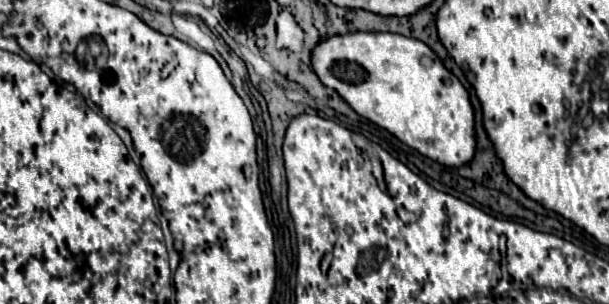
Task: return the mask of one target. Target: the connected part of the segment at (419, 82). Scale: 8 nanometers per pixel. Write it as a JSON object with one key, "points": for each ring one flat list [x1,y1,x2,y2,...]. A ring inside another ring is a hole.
{"points":[[349,32,323,36,311,50,311,66,317,78,335,90,359,116,385,128,419,154,445,164,463,166,475,154,473,108,463,84,441,64,435,52,421,40,391,32]]}

